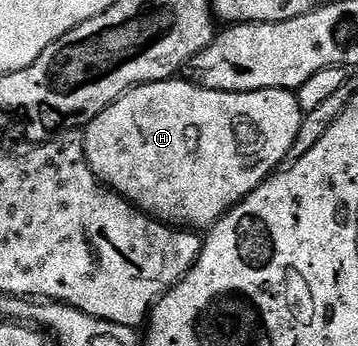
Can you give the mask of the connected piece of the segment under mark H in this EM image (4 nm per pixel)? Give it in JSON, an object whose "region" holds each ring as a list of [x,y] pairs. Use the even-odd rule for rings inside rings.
{"region":[[[174,77],[165,79],[162,83],[148,83],[142,87],[135,87],[123,97],[116,99],[110,107],[103,109],[103,113],[99,113],[99,117],[95,117],[84,128],[85,152],[87,153],[87,161],[93,172],[97,174],[98,179],[110,191],[116,191],[121,198],[132,203],[138,211],[144,211],[146,215],[156,219],[157,222],[167,223],[170,227],[178,229],[201,229],[197,227],[202,227],[202,229],[208,229],[214,223],[218,223],[234,205],[244,201],[260,183],[264,183],[289,159],[291,145],[295,145],[295,137],[299,137],[302,114],[296,94],[291,91],[280,91],[279,89],[252,91],[251,93],[212,91],[211,89],[197,87],[184,78]]]}

